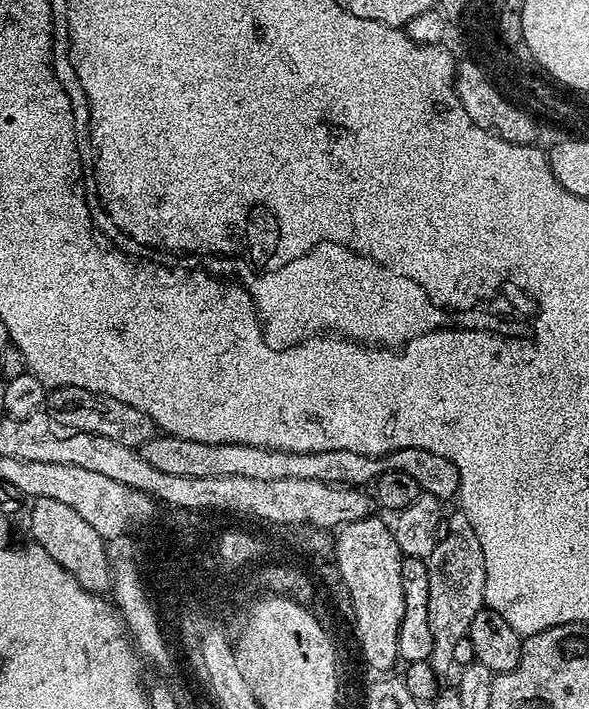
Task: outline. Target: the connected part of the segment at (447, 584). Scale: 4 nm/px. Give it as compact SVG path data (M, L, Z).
M462 511L447 517L446 531L437 540L434 550L426 557L430 578L428 621L432 635L430 663L437 674L454 668L454 645L466 639L474 614L485 607L486 562L482 558L482 542L470 526L470 518Z

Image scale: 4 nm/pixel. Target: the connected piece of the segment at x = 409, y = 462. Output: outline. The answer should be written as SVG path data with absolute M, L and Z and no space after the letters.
M157 434L147 440L138 450L150 466L162 470L162 474L183 474L189 478L210 478L211 476L241 476L242 478L314 478L327 484L368 486L384 471L402 471L410 474L421 492L429 492L442 502L455 501L460 495L458 466L442 454L430 450L403 448L389 452L387 456L363 456L354 450L330 450L318 454L294 454L293 452L271 452L268 448L246 446L245 444L207 444L186 438Z

